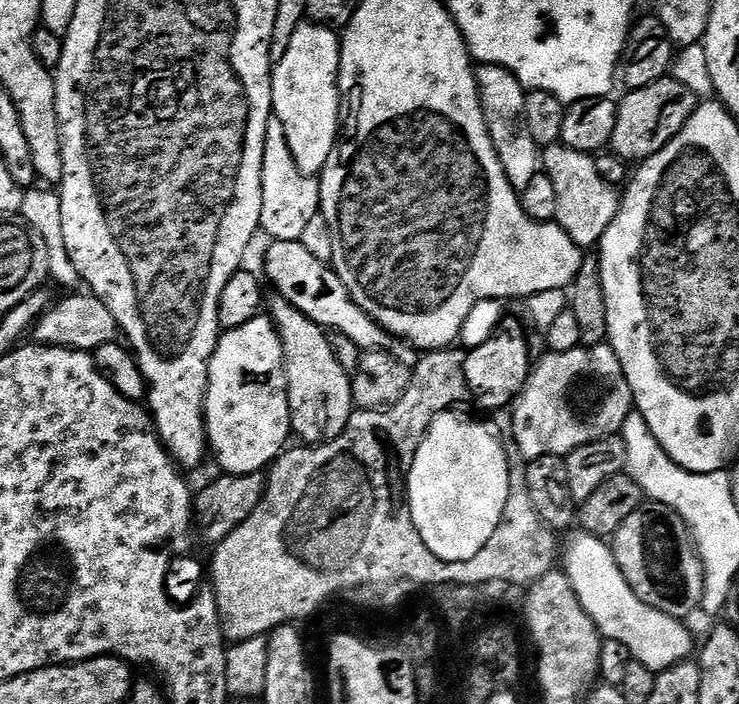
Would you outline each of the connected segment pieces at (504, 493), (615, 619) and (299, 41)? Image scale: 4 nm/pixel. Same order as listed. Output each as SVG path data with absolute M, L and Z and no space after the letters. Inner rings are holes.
M448 411L444 420L437 419L436 424L432 424L432 436L424 440L420 456L415 455L413 464L416 468L411 467L412 512L416 512L414 524L420 524L420 530L415 535L424 532L419 543L446 562L466 562L486 546L502 522L510 491L507 458L500 445L500 437L487 423L484 425L476 420L463 420L457 412Z
M581 528L569 531L565 537L567 542L562 546L565 576L583 609L605 639L622 642L635 661L655 674L693 655L694 642L689 630L683 625L685 623L641 599L630 586L626 573L618 566L611 545L605 539L590 535Z
M302 22L294 30L288 45L279 53L272 70L272 110L281 120L290 154L300 172L319 177L336 148L336 131L340 128L340 41L333 29L323 24Z

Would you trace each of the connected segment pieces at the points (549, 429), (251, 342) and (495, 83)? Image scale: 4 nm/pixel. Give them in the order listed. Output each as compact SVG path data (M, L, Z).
M611 343L579 346L565 353L549 351L545 355L541 358L540 365L531 369L528 380L511 409L514 438L528 462L544 455L565 458L588 443L607 440L609 436L617 435L623 429L624 420L634 411L634 389L629 373L622 366Z
M267 315L255 316L246 326L229 328L221 335L216 343L216 352L212 355L212 361L208 363L208 393L204 395L204 423L208 430L208 443L211 451L216 451L216 460L221 464L223 471L229 476L245 476L251 472L264 472L285 451L289 443L288 436L293 435L292 411L288 401L288 375L284 372L284 347L280 341L280 333L277 332L275 323Z
M480 64L475 73L476 85L480 88L480 105L484 107L484 119L488 121L492 145L510 186L516 193L522 193L542 168L541 149L532 140L528 123L524 120L526 89L515 74L497 64Z

